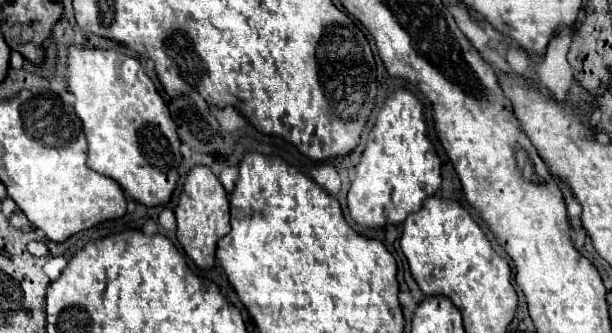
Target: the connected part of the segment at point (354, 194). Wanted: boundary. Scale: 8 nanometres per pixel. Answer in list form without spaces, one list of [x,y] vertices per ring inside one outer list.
[[[398,88],[386,98],[382,110],[378,112],[376,122],[368,134],[362,158],[356,166],[356,178],[348,192],[350,216],[360,226],[368,228],[382,228],[382,224],[400,224],[406,220],[408,214],[418,212],[418,208],[422,208],[422,202],[428,196],[432,196],[438,188],[440,188],[440,158],[428,136],[424,104],[406,88]]]

